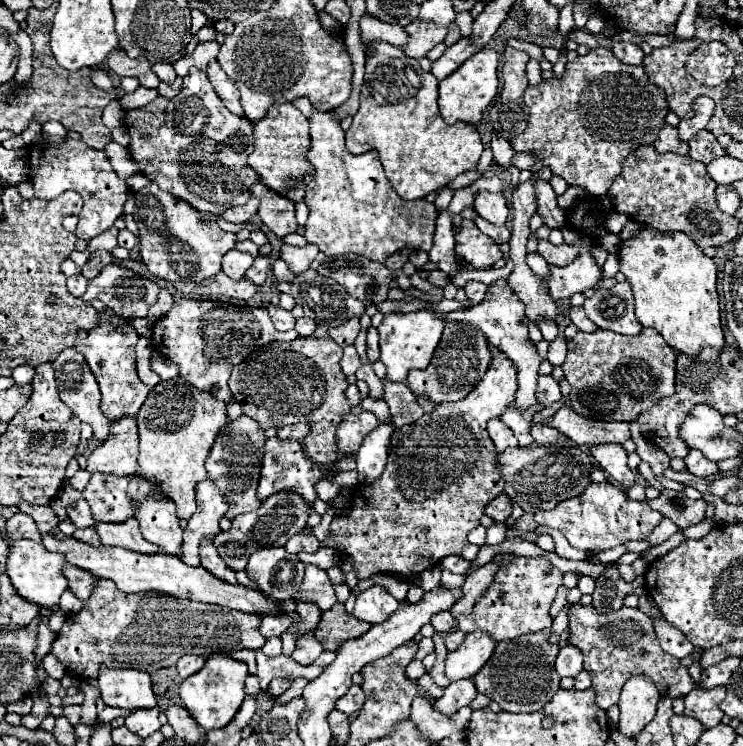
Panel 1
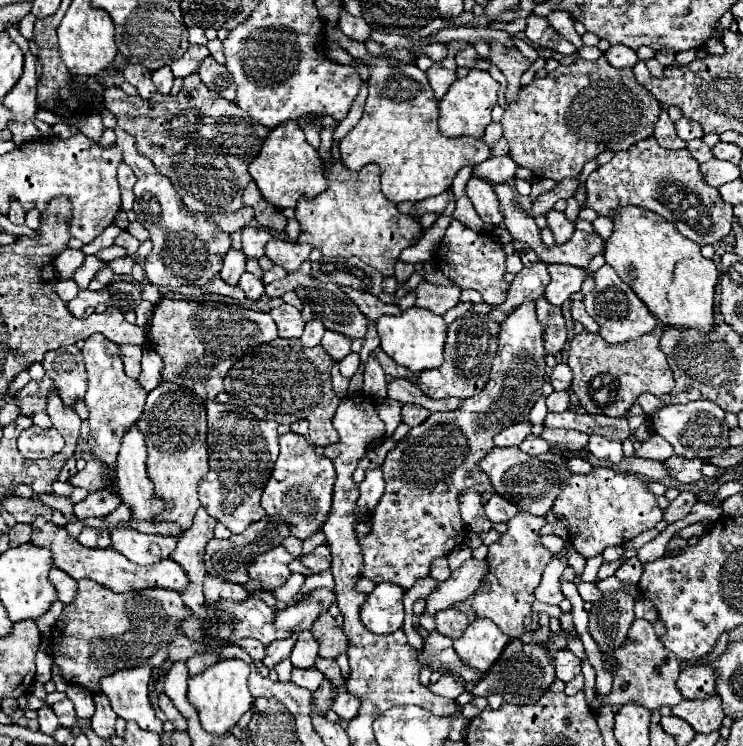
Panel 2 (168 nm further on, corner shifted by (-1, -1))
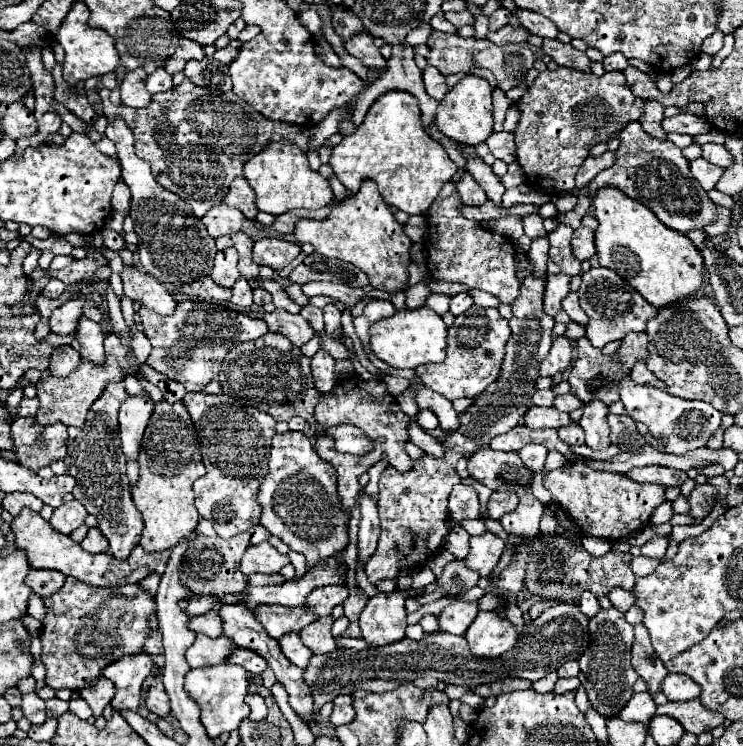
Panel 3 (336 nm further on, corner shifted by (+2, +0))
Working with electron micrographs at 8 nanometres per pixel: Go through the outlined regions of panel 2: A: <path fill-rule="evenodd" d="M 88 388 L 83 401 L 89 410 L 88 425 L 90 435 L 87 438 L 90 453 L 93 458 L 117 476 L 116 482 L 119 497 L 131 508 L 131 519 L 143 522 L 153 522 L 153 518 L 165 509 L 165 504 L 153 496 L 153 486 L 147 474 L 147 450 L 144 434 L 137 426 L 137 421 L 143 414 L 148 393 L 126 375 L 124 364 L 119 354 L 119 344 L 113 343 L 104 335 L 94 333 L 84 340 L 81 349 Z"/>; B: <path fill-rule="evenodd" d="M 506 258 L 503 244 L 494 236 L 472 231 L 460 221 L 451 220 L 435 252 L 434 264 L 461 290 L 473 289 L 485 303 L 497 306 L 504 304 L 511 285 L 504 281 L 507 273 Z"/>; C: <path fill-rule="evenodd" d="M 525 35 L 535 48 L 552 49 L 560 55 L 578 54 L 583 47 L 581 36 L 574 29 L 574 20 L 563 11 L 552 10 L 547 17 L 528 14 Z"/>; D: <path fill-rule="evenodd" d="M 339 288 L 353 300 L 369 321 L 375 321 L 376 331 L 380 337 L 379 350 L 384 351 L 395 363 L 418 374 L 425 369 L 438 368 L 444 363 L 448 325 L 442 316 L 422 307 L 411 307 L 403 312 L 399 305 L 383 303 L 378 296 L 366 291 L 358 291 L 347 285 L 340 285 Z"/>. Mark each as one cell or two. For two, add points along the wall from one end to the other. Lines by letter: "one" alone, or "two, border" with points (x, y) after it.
A: two, border (136, 423), (134, 422), (120, 439), (114, 469)
B: one
C: two, border (546, 17), (549, 25), (578, 49)
D: two, border (403, 312), (394, 315), (382, 314), (375, 322)

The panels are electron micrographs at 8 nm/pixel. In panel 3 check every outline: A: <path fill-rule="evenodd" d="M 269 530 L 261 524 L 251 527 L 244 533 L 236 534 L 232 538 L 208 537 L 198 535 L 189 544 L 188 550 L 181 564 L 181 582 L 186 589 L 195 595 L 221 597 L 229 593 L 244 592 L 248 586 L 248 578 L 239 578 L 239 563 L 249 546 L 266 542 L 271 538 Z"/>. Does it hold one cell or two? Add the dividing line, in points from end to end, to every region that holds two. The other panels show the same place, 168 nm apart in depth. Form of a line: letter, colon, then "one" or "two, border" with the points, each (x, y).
A: one

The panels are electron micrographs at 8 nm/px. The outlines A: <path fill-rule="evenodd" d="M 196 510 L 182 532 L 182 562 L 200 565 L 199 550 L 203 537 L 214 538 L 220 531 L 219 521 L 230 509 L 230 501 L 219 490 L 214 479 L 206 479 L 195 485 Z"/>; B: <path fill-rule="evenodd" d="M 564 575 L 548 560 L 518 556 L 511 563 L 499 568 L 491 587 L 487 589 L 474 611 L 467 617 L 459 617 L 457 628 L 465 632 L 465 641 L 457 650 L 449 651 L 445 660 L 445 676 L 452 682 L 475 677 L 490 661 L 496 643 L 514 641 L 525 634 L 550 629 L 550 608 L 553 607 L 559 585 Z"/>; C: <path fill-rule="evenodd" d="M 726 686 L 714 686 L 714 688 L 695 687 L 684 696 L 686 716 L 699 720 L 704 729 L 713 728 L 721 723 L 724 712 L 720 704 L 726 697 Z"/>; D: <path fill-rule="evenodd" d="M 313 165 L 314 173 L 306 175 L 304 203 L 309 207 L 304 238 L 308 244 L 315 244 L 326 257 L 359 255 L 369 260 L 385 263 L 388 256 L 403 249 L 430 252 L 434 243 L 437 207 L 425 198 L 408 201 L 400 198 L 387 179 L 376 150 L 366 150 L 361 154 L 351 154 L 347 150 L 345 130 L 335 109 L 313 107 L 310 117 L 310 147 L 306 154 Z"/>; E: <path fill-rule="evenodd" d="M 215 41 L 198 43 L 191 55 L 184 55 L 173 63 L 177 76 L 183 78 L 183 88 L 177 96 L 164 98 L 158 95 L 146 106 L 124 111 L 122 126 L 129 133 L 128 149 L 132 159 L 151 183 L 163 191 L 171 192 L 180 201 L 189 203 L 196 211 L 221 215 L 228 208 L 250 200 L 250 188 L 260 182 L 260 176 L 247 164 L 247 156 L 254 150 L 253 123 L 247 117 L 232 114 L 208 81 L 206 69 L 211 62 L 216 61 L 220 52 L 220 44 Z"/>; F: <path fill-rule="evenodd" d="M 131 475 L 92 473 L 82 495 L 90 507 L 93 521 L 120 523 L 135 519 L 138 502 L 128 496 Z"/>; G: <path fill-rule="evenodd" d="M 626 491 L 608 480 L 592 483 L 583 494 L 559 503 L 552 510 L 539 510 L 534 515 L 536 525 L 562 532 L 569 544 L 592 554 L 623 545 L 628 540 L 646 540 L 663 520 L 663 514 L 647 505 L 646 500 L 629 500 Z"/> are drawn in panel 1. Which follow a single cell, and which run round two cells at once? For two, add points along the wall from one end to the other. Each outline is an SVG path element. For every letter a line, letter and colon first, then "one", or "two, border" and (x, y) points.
A: one
B: two, border (465, 635), (480, 629), (495, 643)
C: one
D: one
E: two, border (205, 71), (192, 67), (182, 77)
F: one
G: one

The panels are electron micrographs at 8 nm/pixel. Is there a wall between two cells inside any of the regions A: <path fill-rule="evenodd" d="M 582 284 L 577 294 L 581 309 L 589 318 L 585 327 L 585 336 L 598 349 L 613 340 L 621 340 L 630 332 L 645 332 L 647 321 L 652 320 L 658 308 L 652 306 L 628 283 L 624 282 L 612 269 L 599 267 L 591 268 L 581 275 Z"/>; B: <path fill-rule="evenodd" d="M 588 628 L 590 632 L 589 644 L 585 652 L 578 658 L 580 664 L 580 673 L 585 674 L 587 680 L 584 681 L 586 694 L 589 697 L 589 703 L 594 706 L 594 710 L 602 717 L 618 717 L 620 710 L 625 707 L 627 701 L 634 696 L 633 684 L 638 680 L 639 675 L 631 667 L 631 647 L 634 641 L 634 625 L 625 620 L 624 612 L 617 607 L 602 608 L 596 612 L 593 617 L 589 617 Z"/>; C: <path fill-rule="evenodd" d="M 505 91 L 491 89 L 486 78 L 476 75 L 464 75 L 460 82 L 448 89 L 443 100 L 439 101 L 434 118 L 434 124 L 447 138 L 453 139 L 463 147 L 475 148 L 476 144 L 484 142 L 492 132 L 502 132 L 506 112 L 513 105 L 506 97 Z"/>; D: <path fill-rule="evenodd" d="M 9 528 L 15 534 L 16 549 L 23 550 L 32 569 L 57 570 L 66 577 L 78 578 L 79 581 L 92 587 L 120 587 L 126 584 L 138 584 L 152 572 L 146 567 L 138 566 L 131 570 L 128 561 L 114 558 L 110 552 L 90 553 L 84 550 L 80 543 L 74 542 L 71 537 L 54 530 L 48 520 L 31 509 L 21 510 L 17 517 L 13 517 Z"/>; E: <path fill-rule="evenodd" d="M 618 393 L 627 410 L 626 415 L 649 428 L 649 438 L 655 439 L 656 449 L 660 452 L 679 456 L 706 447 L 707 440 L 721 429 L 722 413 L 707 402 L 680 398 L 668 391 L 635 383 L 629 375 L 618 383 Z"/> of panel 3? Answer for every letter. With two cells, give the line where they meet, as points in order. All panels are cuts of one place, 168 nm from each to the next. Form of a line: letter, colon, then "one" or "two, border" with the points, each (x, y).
A: one
B: one
C: two, border (493, 89), (490, 94), (493, 120), (492, 131)
D: one
E: one

